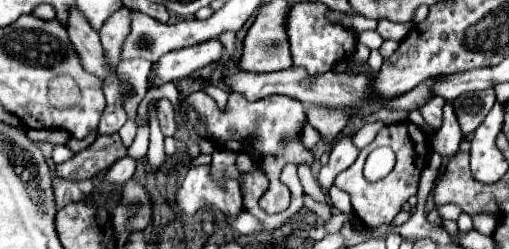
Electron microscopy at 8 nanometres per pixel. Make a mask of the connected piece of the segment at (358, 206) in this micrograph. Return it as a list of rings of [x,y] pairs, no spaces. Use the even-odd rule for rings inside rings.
[[[404,121],[404,123],[394,123],[394,125],[384,125],[376,139],[364,147],[360,151],[360,157],[354,161],[354,165],[350,165],[346,171],[342,171],[338,177],[336,177],[336,187],[338,189],[344,189],[348,195],[350,195],[350,201],[352,201],[352,209],[358,217],[358,221],[366,227],[380,227],[380,225],[388,225],[402,209],[402,203],[408,201],[410,195],[414,195],[418,191],[418,181],[420,181],[420,173],[424,169],[424,161],[426,161],[426,155],[428,151],[426,149],[416,149],[418,143],[412,139],[410,133],[414,131],[422,131],[420,127],[416,127],[412,121]],[[378,147],[392,147],[396,151],[396,167],[392,169],[392,173],[378,181],[378,183],[370,183],[364,179],[362,175],[362,167],[364,167],[364,161],[368,157],[368,153],[372,153],[374,149]]]

